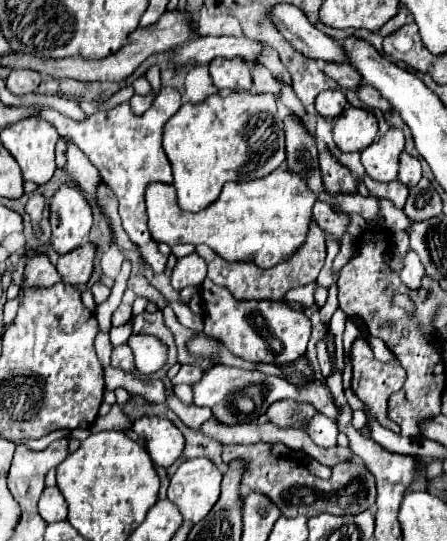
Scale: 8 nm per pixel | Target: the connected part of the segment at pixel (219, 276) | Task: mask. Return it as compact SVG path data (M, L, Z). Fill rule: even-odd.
M311 222L311 232L307 234L307 244L303 244L303 248L295 256L291 256L287 262L277 264L269 270L261 270L251 262L227 262L207 246L197 246L195 252L209 266L207 278L211 278L215 284L229 288L237 298L275 298L277 300L277 298L283 298L287 290L299 288L299 286L305 286L305 284L317 280L317 274L325 260L325 236L319 230L319 226L315 222Z

